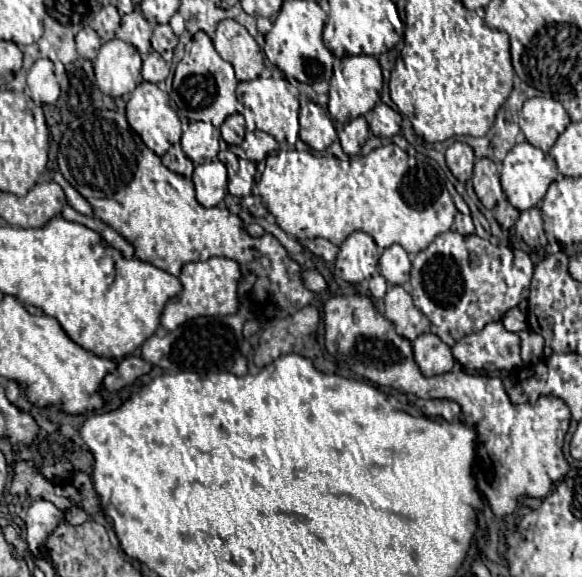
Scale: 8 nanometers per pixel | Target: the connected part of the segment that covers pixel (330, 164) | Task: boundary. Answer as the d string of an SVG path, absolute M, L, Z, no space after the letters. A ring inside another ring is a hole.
M394 143L378 147L366 157L352 159L346 171L342 169L342 163L334 155L314 155L308 151L280 149L266 159L266 169L258 173L252 193L266 203L268 211L276 217L276 223L286 233L294 235L298 241L324 237L330 243L340 245L350 233L364 231L372 235L376 245L382 249L398 243L408 253L416 255L422 249L426 249L436 235L450 231L456 215L456 207L452 203L448 189L434 179L432 187L424 187L422 183L416 181L416 171L418 167L412 167L410 155Z

